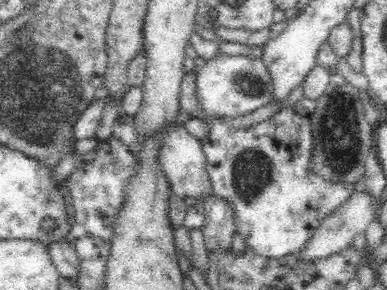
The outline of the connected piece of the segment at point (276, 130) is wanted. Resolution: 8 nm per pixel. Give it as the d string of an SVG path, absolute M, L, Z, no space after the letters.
M194 70L185 73L181 84L181 109L191 117L201 119L209 128L207 134L201 138L201 146L207 157L213 194L231 205L236 231L245 240L246 248L257 254L257 257L277 259L296 254L307 244L319 221L350 197L353 185L325 182L309 170L308 160L312 151L309 117L301 116L292 106L287 106L272 118L247 129L233 129L229 120L225 119L205 121L201 118L201 109L196 101L195 79Z

